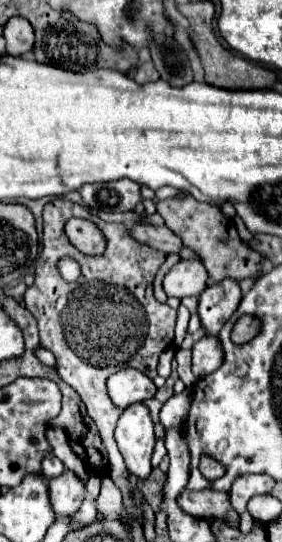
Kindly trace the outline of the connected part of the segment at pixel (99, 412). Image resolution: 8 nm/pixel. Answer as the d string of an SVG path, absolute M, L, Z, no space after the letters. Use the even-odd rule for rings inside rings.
M53 199L43 211L43 251L35 265L35 283L25 291L25 307L37 319L41 347L53 351L61 379L79 393L89 417L95 421L109 455L109 475L121 489L125 511L139 525L141 507L135 507L133 503L133 483L113 437L121 409L109 399L105 383L109 375L127 367L135 367L147 377L155 377L161 351L173 345L177 311L169 305L163 307L165 303L159 303L153 297L153 277L163 265L165 257L165 253L131 239L125 225L105 223L77 203ZM71 217L89 219L101 229L107 239L107 249L103 255L85 255L69 243L63 225ZM65 257L81 265L81 275L77 281L65 281L61 277L57 263Z

